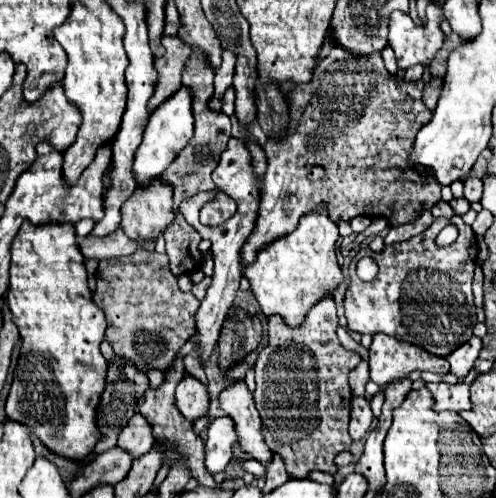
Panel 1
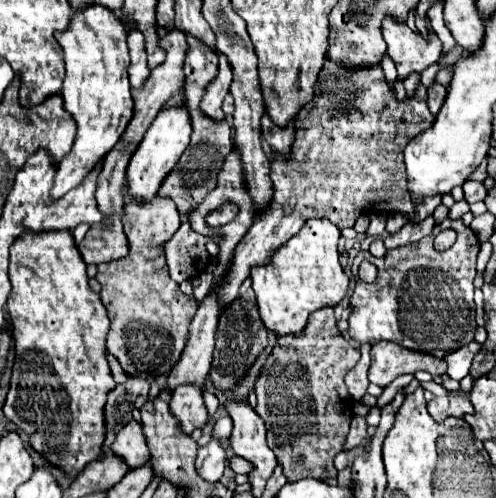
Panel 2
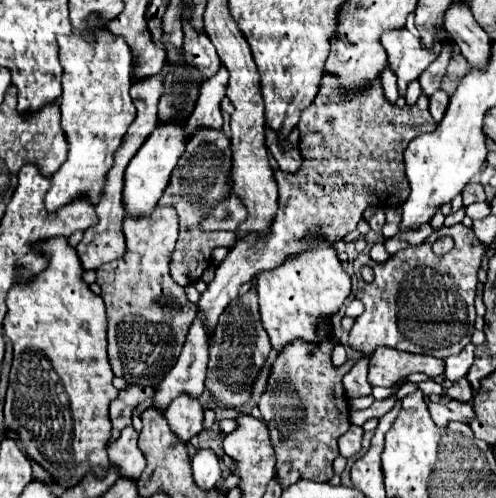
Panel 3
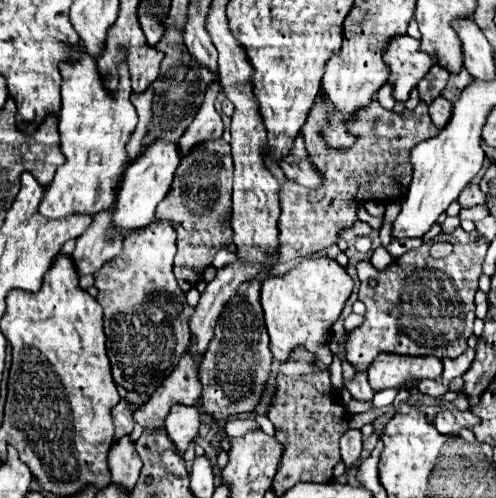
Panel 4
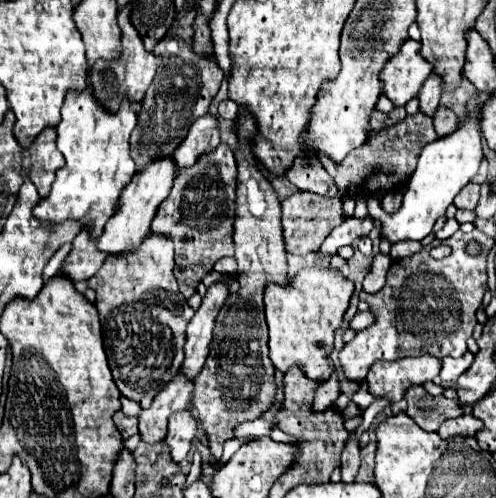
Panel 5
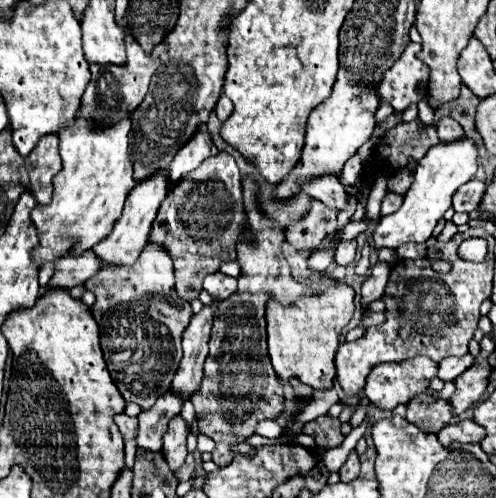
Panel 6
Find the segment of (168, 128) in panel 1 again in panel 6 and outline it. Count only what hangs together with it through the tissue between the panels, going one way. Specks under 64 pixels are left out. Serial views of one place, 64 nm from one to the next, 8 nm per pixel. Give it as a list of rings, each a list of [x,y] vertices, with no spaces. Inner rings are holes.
[[[154,176],[154,178],[138,182],[126,200],[124,212],[122,212],[120,220],[114,224],[114,230],[110,232],[108,238],[104,238],[100,244],[96,244],[96,248],[92,248],[92,252],[108,266],[132,266],[136,262],[136,258],[140,256],[140,252],[144,250],[144,246],[148,244],[148,234],[150,234],[152,222],[154,222],[156,212],[158,212],[162,200],[166,198],[166,194],[168,194],[166,176]]]

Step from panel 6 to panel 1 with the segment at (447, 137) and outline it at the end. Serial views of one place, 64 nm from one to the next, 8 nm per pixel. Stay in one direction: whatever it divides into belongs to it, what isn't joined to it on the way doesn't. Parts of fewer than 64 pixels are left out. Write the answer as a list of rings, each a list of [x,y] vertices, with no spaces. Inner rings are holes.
[[[432,78],[426,86],[424,86],[424,104],[432,110],[432,108],[436,108],[436,100],[438,100],[438,96],[440,96],[440,84],[442,84],[442,80],[438,80],[438,78]]]

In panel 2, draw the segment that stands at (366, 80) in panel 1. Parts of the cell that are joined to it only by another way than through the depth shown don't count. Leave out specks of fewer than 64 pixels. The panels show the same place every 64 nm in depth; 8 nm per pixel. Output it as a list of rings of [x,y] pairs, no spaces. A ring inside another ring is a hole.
[[[324,62],[318,76],[314,100],[306,104],[294,120],[296,138],[292,160],[286,162],[274,154],[272,182],[274,198],[268,210],[260,212],[244,240],[232,256],[232,272],[224,284],[214,284],[210,292],[220,296],[220,304],[238,298],[240,284],[250,276],[254,266],[272,260],[272,252],[286,244],[310,218],[326,218],[342,228],[352,228],[360,214],[404,214],[406,218],[424,220],[440,204],[440,196],[414,202],[404,168],[404,148],[420,132],[432,128],[432,112],[426,104],[426,88],[420,84],[414,98],[400,102],[384,80],[380,66],[364,70],[346,70],[336,62]]]

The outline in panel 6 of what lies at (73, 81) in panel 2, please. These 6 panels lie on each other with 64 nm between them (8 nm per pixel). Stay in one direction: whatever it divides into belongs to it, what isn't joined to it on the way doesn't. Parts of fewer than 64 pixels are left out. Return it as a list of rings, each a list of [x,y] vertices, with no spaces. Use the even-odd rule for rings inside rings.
[[[130,116],[104,130],[90,130],[88,120],[74,118],[72,124],[60,132],[60,156],[64,166],[54,176],[52,204],[32,210],[32,222],[40,236],[40,246],[32,250],[32,262],[36,266],[42,268],[70,252],[80,256],[112,232],[112,224],[120,218],[128,192],[136,186],[128,156],[128,132]]]

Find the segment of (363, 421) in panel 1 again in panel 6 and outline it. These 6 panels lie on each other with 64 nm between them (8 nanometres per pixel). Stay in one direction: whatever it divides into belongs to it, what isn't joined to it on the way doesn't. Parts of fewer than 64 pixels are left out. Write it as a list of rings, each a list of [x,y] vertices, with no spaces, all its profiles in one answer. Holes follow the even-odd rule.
[[[352,452],[346,460],[346,464],[340,468],[340,480],[342,482],[352,482],[360,474],[360,458],[356,452]]]

